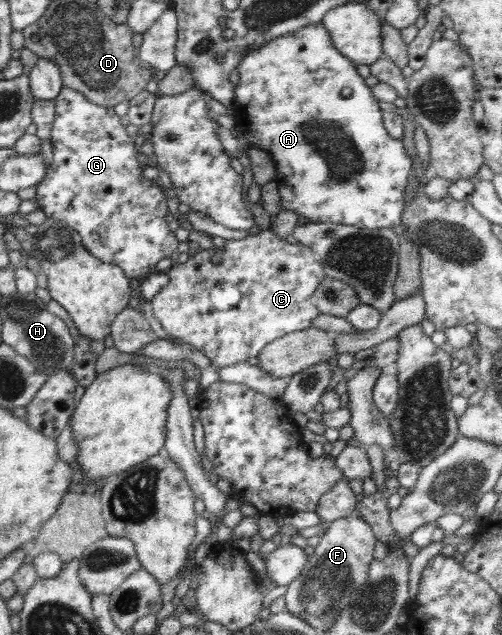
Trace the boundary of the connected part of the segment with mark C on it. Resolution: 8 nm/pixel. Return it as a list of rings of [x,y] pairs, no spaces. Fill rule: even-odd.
[[[271,229],[261,230],[240,240],[225,240],[222,247],[215,246],[189,257],[185,263],[172,265],[166,271],[169,283],[151,298],[153,316],[172,339],[181,339],[195,351],[210,360],[212,367],[228,367],[258,357],[265,345],[270,345],[283,335],[309,329],[313,320],[320,317],[321,310],[313,302],[317,285],[325,279],[323,264],[309,247],[291,239],[283,239]],[[218,282],[235,284],[241,290],[237,309],[218,311],[210,298],[211,288]]]

